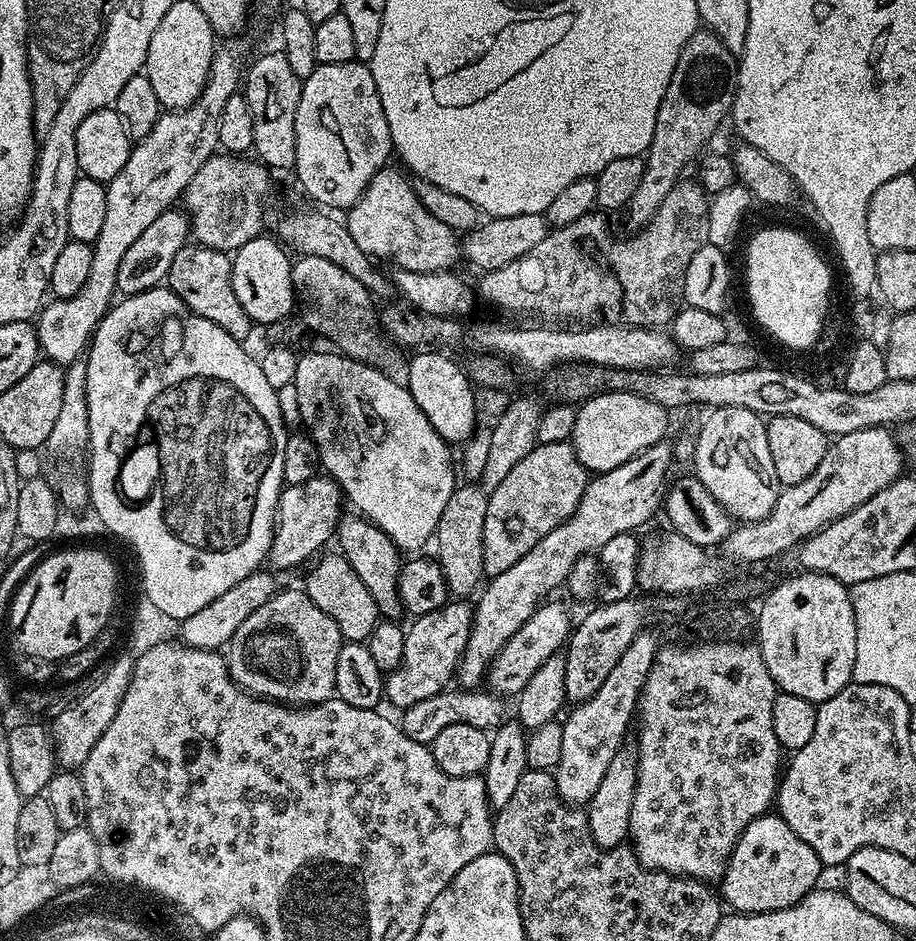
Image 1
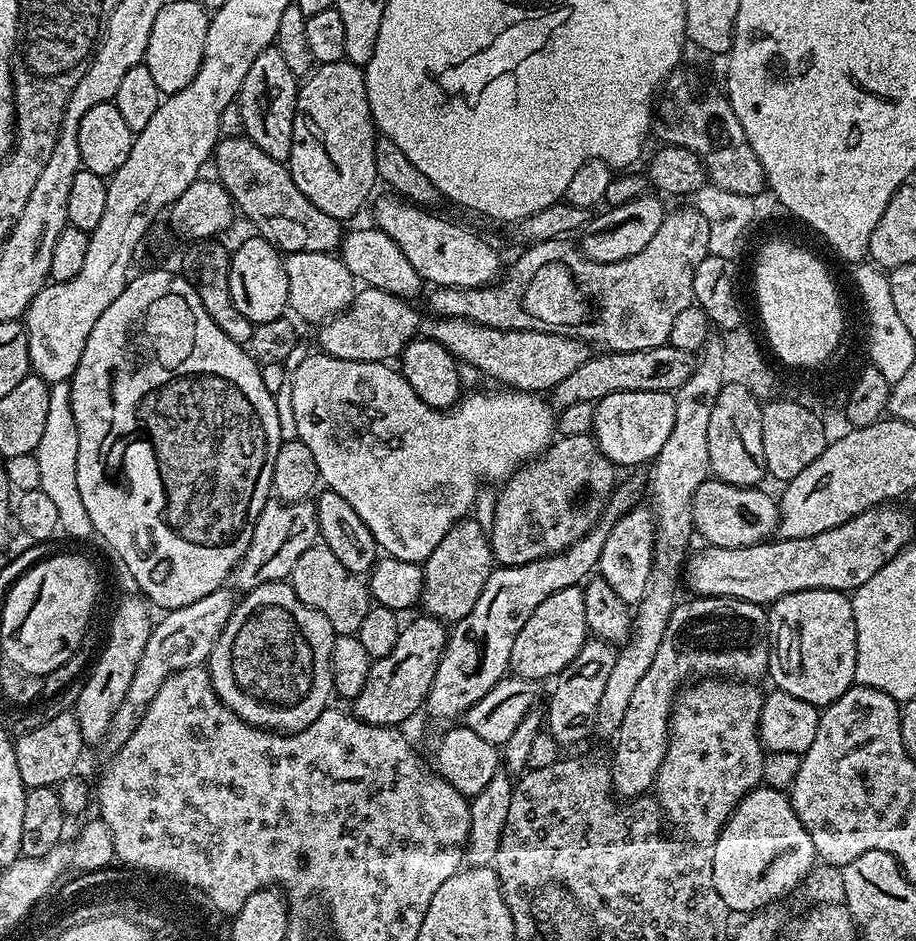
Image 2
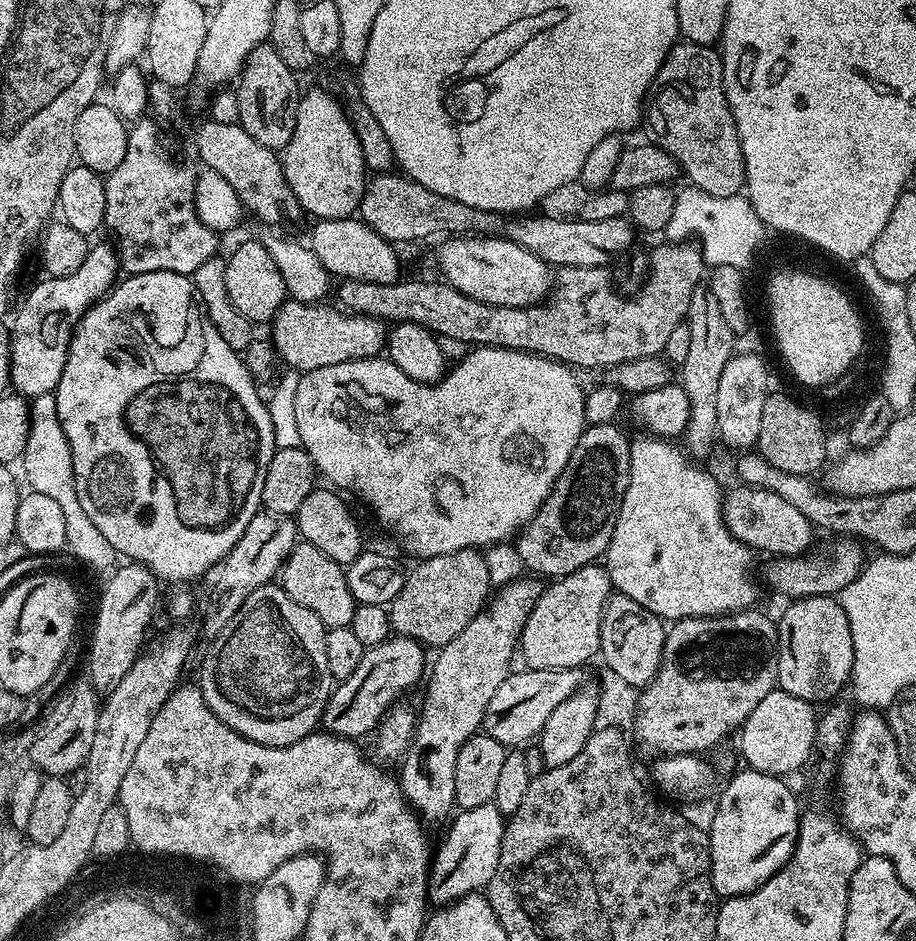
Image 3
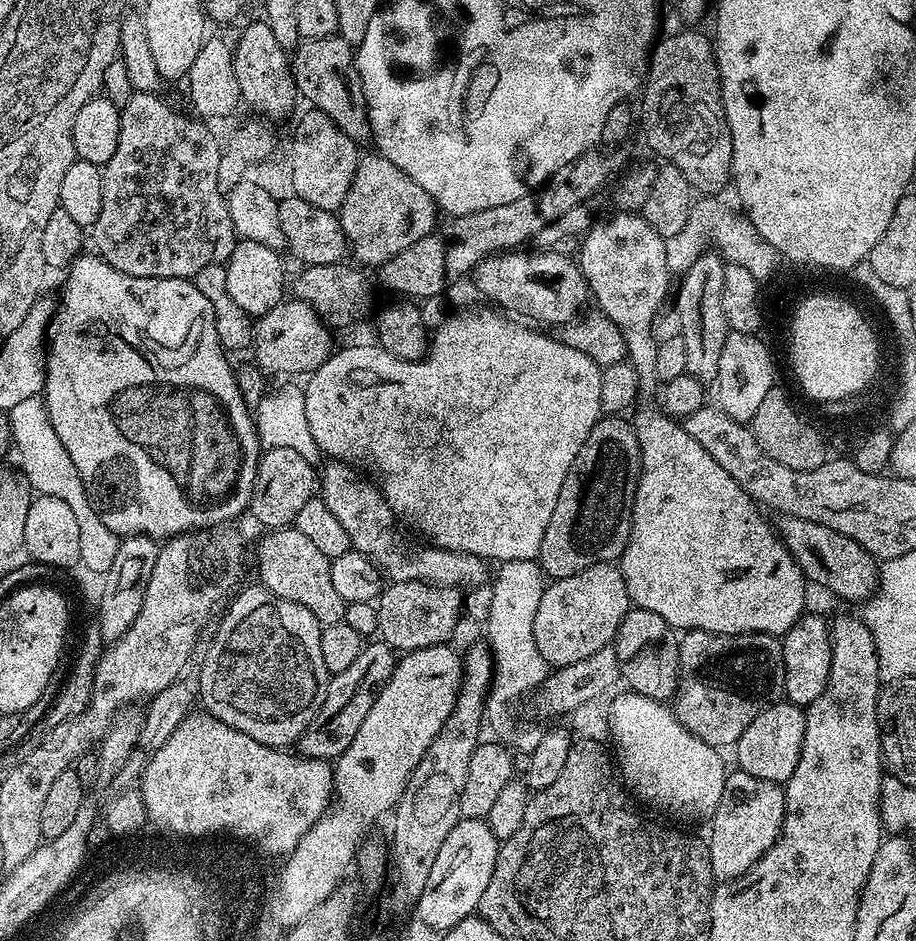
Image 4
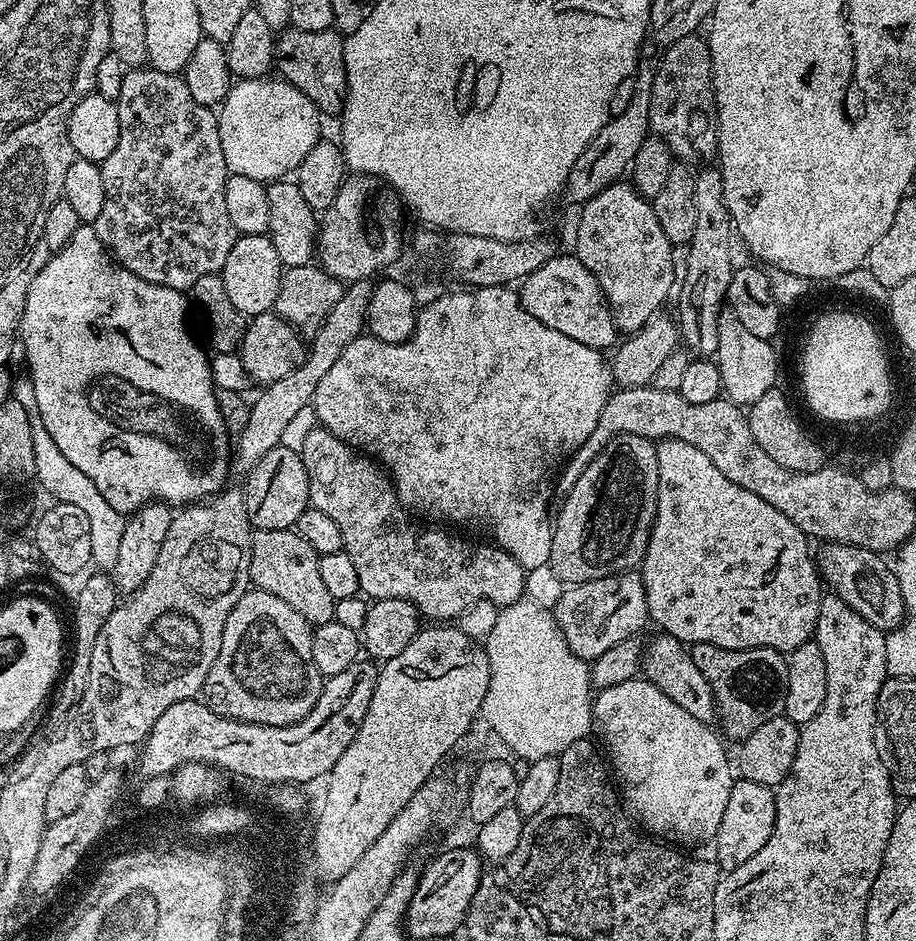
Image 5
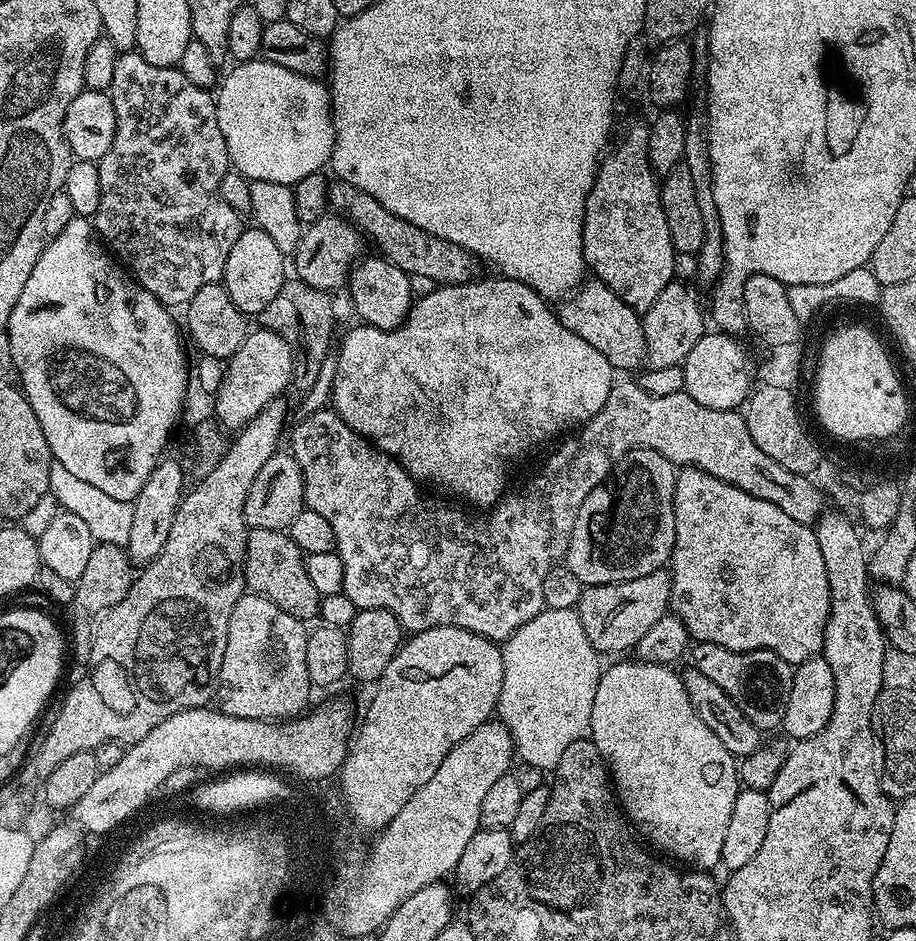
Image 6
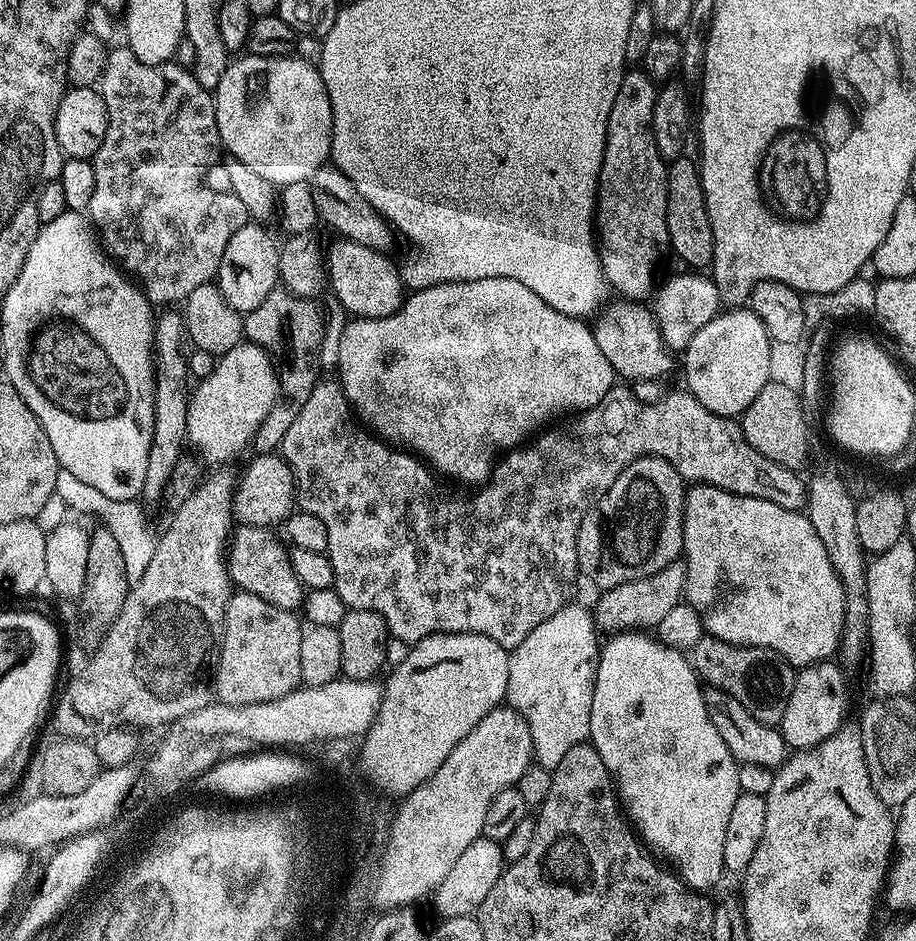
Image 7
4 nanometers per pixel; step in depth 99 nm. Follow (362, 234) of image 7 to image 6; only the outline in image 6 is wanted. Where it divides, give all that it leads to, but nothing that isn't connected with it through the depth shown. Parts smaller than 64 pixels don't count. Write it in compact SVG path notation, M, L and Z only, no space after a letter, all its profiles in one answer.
M336 178L328 186L328 206L335 215L352 221L369 241L376 243L375 251L384 259L394 262L413 278L421 276L424 280L433 280L436 286L445 284L471 284L481 275L481 261L462 246L454 246L454 242L446 242L418 226L414 222L406 222L398 218L398 214L390 214L386 206L382 206L366 190L358 190L358 186L350 186L350 182Z

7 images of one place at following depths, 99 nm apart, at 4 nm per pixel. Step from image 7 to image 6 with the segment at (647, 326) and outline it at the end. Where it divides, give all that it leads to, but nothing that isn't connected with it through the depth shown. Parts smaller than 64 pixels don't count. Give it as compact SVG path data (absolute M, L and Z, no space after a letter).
M585 279L575 292L563 297L558 304L558 315L562 326L574 330L578 338L590 342L590 346L594 346L594 350L598 350L602 358L612 363L613 369L639 369L645 363L641 313L626 306L626 302L622 302L622 298L618 298L618 294L614 294L614 290L610 290L610 286L606 286L600 280Z

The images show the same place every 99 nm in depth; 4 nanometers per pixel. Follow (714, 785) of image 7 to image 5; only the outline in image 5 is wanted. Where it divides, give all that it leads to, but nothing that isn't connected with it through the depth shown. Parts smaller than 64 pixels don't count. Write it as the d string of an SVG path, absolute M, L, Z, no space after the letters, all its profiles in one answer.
M637 678L595 693L592 727L595 735L600 735L599 743L612 755L610 768L618 784L620 779L627 811L638 824L640 819L639 827L645 833L676 846L700 844L715 837L726 802L730 802L734 768L728 765L725 741L716 737L709 725L670 702L658 686Z

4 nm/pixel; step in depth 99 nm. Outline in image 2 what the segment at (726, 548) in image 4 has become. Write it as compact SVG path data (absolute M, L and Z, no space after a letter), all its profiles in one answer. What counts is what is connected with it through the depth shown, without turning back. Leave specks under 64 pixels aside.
M637 506L624 516L619 516L616 523L608 529L606 546L602 546L602 554L598 565L598 575L610 582L610 590L622 598L629 606L640 603L646 590L646 582L650 578L652 555L654 554L654 538L656 522L651 511Z

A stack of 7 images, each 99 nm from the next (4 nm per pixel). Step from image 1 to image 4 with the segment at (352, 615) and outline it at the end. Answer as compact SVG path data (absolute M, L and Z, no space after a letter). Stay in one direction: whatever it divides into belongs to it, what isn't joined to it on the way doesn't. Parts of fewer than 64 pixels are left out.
M294 526L273 528L263 534L265 536L256 550L259 583L278 594L278 598L286 598L286 602L298 602L298 606L306 606L306 610L310 610L310 614L314 614L322 626L341 623L346 605L330 578L330 557L322 554L322 550L318 550L318 546L314 546L314 542L310 542L310 538L306 538L306 534Z

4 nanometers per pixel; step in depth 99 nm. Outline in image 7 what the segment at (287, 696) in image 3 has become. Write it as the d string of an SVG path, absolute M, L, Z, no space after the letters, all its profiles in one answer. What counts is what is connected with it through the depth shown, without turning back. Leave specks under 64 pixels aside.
M233 591L226 606L224 641L220 643L220 659L214 673L214 692L219 703L270 702L296 691L302 684L301 642L302 624L296 612L270 606L270 602L249 592Z

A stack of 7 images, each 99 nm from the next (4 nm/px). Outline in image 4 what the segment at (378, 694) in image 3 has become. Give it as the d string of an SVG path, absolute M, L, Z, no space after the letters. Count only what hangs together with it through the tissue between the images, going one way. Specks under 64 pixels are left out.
M383 642L365 643L362 654L342 674L332 676L328 681L326 698L322 702L322 710L314 714L314 722L300 737L298 748L303 755L313 756L315 760L335 761L354 742L354 734L362 727L366 714L370 714L370 706L378 698L378 694L390 682L390 674L396 668L398 656L393 649Z

